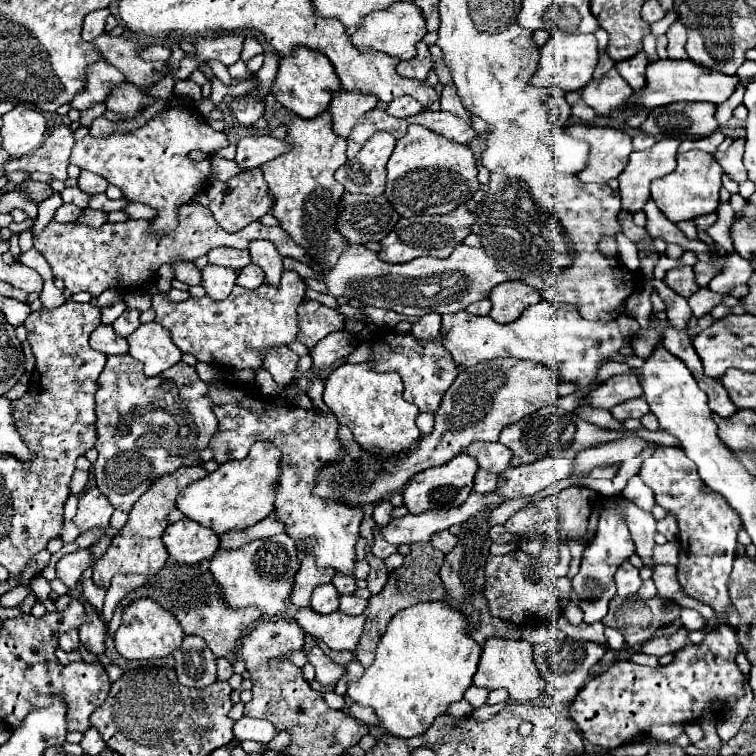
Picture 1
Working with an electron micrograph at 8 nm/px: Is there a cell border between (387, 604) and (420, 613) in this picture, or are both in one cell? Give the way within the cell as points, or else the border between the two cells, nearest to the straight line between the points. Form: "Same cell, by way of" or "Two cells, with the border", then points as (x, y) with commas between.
Two cells, with the border (365, 669), (373, 663), (377, 644), (385, 633), (391, 618), (397, 612), (407, 609), (409, 606), (414, 606), (419, 602), (446, 600)

